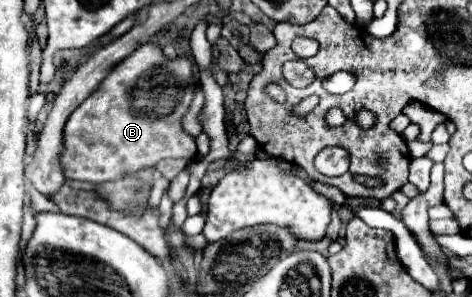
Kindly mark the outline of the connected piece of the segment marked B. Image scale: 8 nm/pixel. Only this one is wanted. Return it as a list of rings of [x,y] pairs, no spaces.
[[[154,43],[140,45],[98,85],[98,89],[68,117],[64,125],[64,177],[72,181],[104,183],[116,181],[124,175],[136,173],[140,169],[154,167],[160,159],[192,159],[196,151],[196,141],[182,129],[182,117],[194,99],[194,63],[186,55],[176,55],[168,59],[162,47]]]

